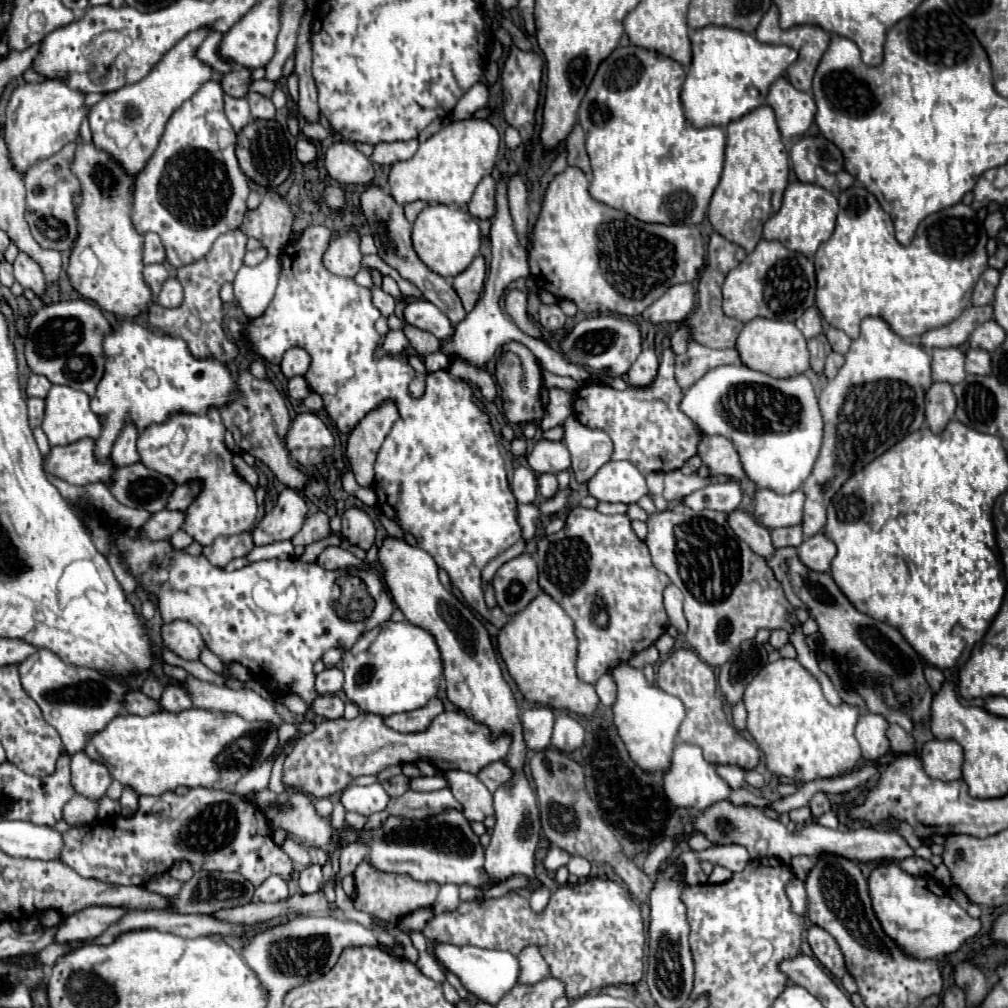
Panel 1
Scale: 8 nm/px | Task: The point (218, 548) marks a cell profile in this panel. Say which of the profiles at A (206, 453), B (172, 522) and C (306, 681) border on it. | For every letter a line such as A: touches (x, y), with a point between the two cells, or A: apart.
A: touches (227, 535)
B: apart
C: touches (211, 563)

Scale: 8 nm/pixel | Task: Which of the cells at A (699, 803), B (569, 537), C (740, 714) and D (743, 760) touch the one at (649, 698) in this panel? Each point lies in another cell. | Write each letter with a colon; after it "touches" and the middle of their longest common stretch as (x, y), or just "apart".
A: touches (671, 759)
B: touches (618, 666)
C: apart
D: touches (679, 700)

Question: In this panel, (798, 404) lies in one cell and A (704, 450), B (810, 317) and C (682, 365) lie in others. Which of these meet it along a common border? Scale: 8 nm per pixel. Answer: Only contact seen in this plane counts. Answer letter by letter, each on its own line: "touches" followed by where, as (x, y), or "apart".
A: touches (736, 449)
B: apart
C: touches (710, 370)

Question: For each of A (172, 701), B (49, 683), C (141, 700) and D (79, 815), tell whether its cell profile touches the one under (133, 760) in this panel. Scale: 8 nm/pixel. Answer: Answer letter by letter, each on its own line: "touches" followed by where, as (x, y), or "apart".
A: touches (176, 711)
B: touches (103, 729)
C: touches (140, 714)
D: apart

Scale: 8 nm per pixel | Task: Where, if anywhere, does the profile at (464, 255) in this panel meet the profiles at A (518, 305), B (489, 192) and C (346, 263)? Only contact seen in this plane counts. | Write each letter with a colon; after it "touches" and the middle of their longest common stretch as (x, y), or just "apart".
A: apart
B: touches (470, 213)
C: apart

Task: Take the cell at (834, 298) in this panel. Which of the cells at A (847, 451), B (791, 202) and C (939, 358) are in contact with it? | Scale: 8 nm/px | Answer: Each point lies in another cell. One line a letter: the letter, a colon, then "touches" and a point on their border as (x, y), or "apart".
A: touches (889, 326)
B: touches (833, 229)
C: apart

